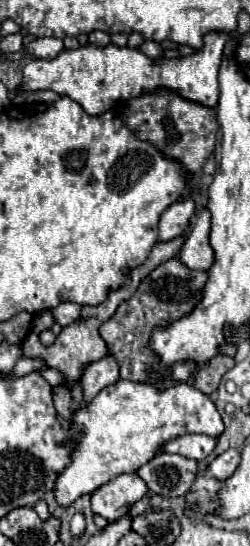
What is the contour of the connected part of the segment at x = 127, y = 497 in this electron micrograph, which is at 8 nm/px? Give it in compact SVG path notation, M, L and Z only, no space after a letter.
M120 474L92 492L92 512L114 522L128 512L128 506L148 492L138 474Z

